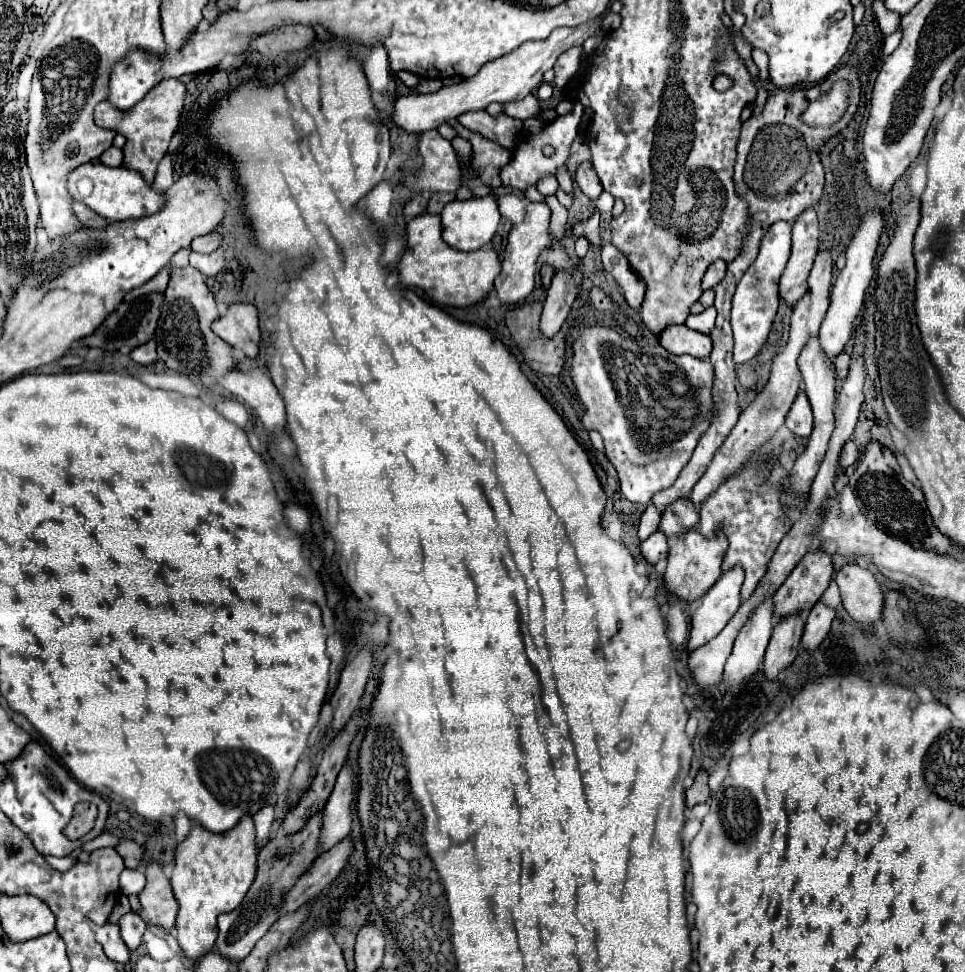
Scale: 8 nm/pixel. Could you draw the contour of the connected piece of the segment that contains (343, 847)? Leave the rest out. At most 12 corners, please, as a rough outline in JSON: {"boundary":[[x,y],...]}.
{"boundary":[[347,836],[321,854],[285,896],[281,914],[295,912],[329,886],[347,864]]}

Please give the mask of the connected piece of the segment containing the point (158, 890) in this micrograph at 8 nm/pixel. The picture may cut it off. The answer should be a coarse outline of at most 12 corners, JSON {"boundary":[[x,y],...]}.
{"boundary":[[157,862],[139,894],[145,922],[173,928],[177,900]]}

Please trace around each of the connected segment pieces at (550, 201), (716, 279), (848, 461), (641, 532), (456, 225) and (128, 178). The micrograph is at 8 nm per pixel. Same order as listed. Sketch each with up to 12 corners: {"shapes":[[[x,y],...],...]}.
{"shapes":[[[547,196],[551,208],[549,232],[555,240],[567,236],[567,210],[555,196]],[[723,260],[713,262],[703,278],[703,290],[717,286],[727,272]],[[849,440],[841,454],[839,464],[851,466],[857,462],[857,448]],[[653,504],[641,516],[641,542],[657,530],[661,512]],[[493,196],[453,200],[443,240],[461,252],[491,242],[501,220]],[[87,162],[67,188],[111,222],[149,216],[165,194],[137,170]]]}

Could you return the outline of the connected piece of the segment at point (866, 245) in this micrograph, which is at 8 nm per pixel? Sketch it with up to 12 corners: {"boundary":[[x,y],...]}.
{"boundary":[[867,210],[847,248],[819,340],[829,360],[853,336],[883,232]]}

